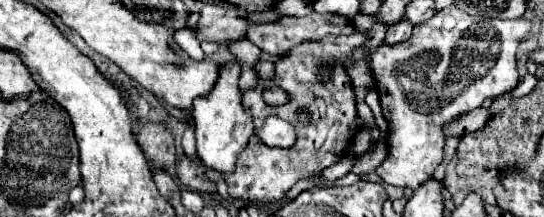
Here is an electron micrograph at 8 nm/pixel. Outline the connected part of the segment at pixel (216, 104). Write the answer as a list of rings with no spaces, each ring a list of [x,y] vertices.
[[[225,64],[225,70],[219,72],[217,86],[213,86],[213,90],[205,98],[197,98],[197,102],[193,102],[197,154],[205,166],[225,174],[235,170],[239,154],[247,148],[251,134],[255,132],[251,116],[241,106],[241,92],[237,90],[237,78],[239,78],[237,66]]]

